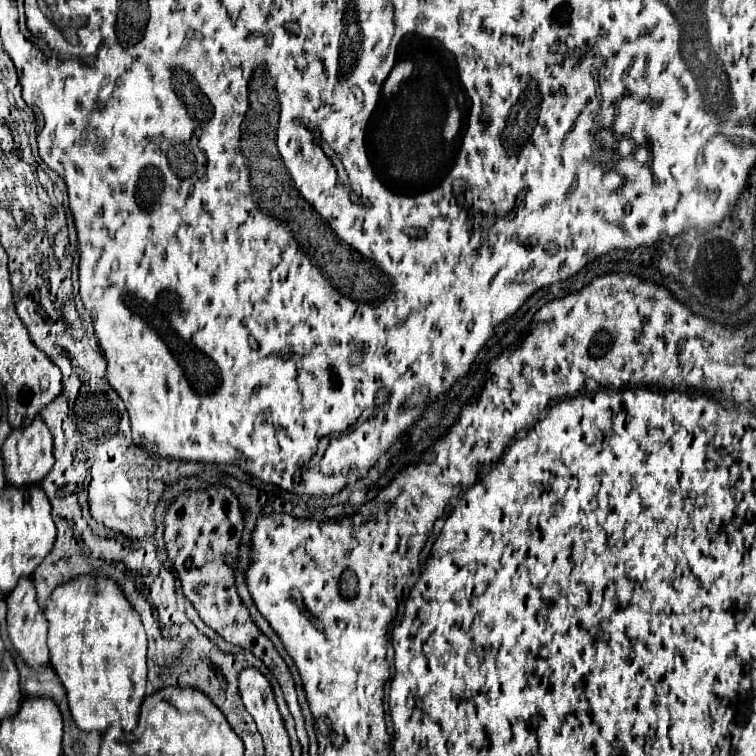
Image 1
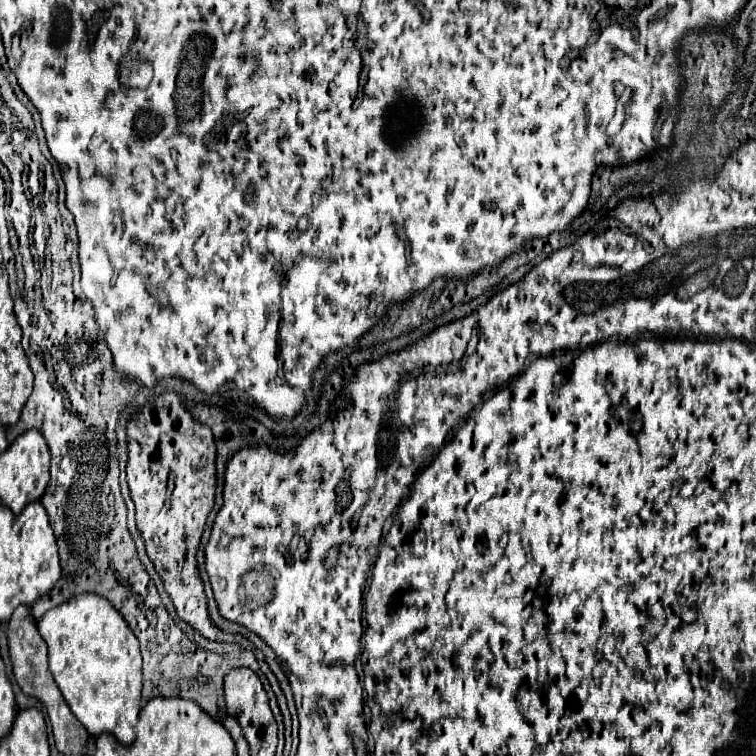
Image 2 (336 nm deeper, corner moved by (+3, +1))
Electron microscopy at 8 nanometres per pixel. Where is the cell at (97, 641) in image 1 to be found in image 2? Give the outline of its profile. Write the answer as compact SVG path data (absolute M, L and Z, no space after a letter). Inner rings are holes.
M80 593L72 597L72 601L66 601L64 605L58 605L56 609L50 609L40 621L38 631L44 637L48 645L48 657L50 657L50 671L70 707L70 711L76 715L76 719L88 729L90 735L98 737L102 733L112 733L120 743L128 745L136 737L136 723L140 713L140 693L142 693L142 657L140 657L140 645L124 617L108 603L104 597L94 593Z

